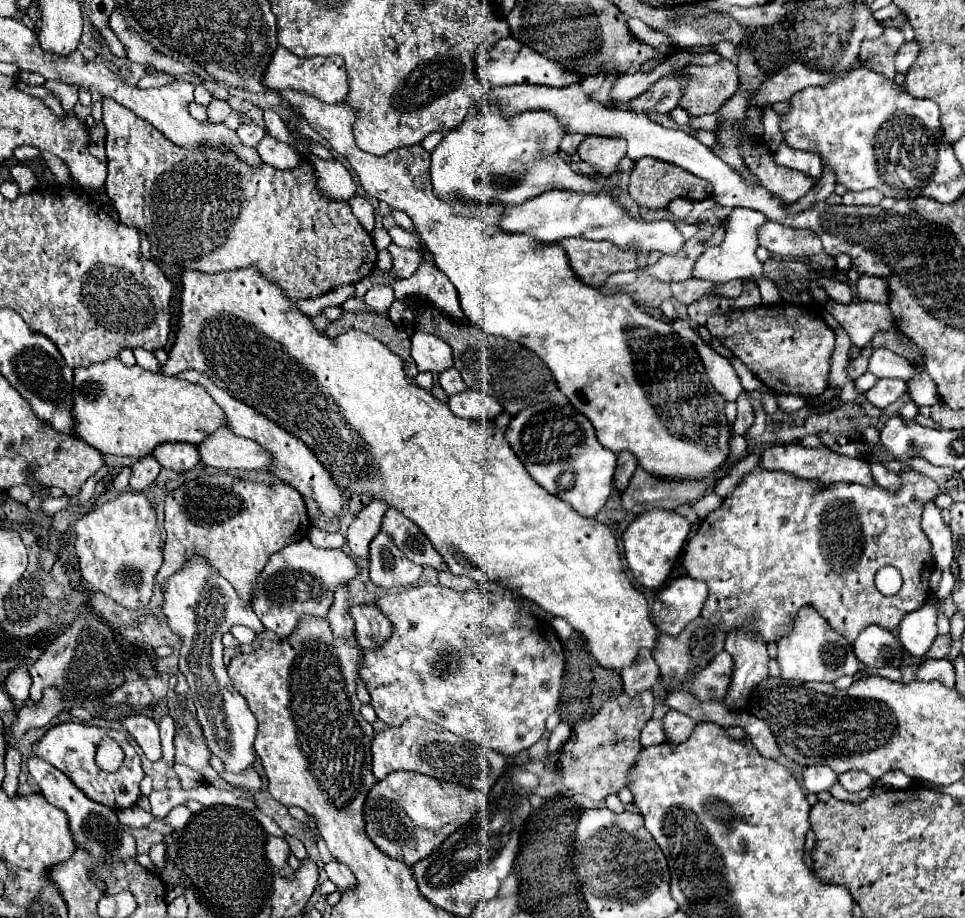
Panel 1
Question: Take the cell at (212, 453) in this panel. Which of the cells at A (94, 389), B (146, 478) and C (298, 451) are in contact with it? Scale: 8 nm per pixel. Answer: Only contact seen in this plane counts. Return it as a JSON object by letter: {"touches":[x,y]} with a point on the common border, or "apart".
{"A":{"touches":[211,434]},"B":"apart","C":{"touches":[256,442]}}

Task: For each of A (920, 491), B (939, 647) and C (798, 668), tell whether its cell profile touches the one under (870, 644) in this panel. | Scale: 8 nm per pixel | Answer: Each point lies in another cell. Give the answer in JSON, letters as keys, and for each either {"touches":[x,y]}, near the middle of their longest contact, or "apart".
{"A":{"touches":[870,625]},"B":"apart","C":{"touches":[854,655]}}

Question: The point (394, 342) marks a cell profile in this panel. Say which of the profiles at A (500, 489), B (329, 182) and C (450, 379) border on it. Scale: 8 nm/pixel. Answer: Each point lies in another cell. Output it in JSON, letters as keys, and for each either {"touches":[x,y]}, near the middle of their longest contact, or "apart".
{"A":{"touches":[375,339]},"B":"apart","C":"apart"}

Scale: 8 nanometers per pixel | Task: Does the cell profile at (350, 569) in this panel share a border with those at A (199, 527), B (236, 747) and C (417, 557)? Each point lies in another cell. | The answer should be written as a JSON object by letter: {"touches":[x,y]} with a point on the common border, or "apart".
{"A":{"touches":[267,563]},"B":{"touches":[257,615]},"C":"apart"}

